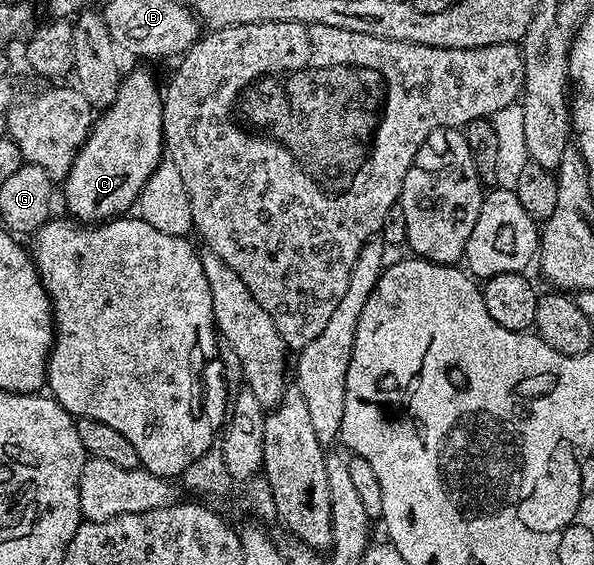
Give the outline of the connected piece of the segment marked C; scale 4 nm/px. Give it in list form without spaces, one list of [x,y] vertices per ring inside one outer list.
[[[135,69],[120,80],[112,105],[94,118],[91,134],[61,182],[68,214],[80,223],[102,223],[126,214],[164,157],[161,89],[145,70]]]

